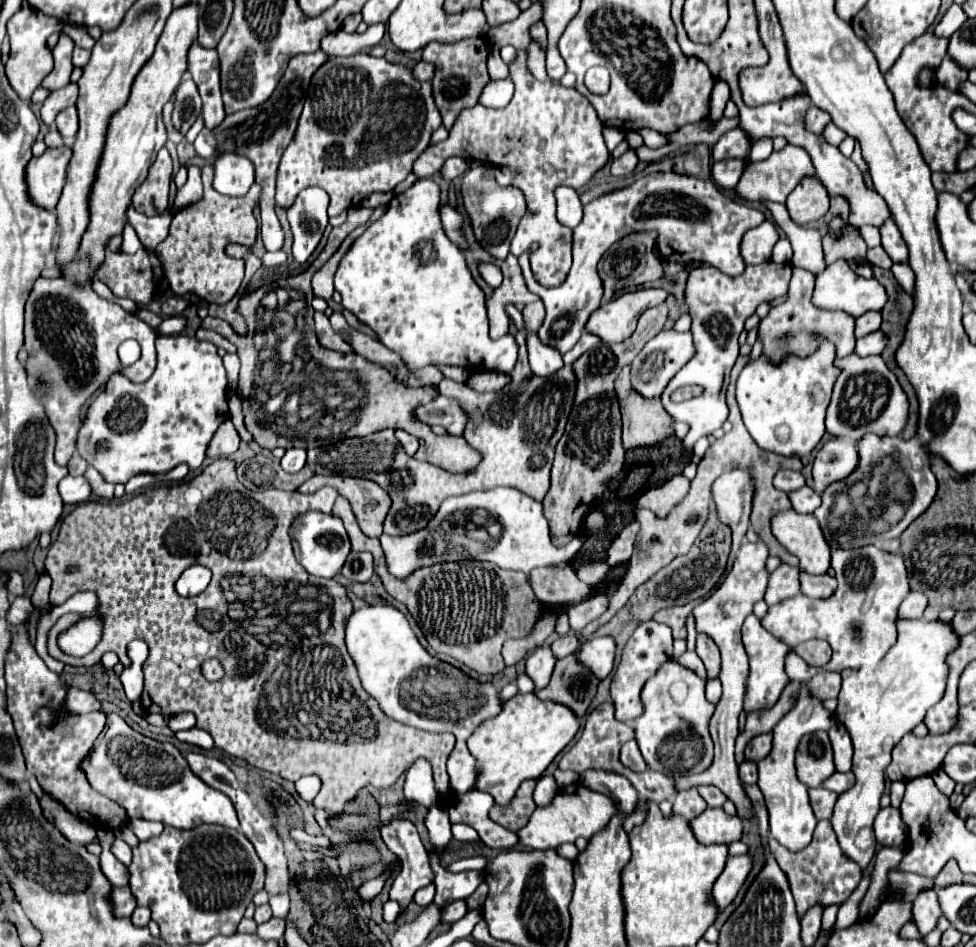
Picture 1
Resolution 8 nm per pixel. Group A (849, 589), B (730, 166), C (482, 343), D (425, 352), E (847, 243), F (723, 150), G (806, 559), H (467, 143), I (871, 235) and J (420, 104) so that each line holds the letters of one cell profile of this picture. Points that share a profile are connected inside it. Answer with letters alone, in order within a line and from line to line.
A
B
C D
E
F
G
H
I
J

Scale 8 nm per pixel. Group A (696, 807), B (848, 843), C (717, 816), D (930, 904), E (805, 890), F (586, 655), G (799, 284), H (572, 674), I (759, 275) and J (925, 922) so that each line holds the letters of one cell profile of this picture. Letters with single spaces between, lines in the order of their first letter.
A
B
C
D J
E
F
G
H
I

